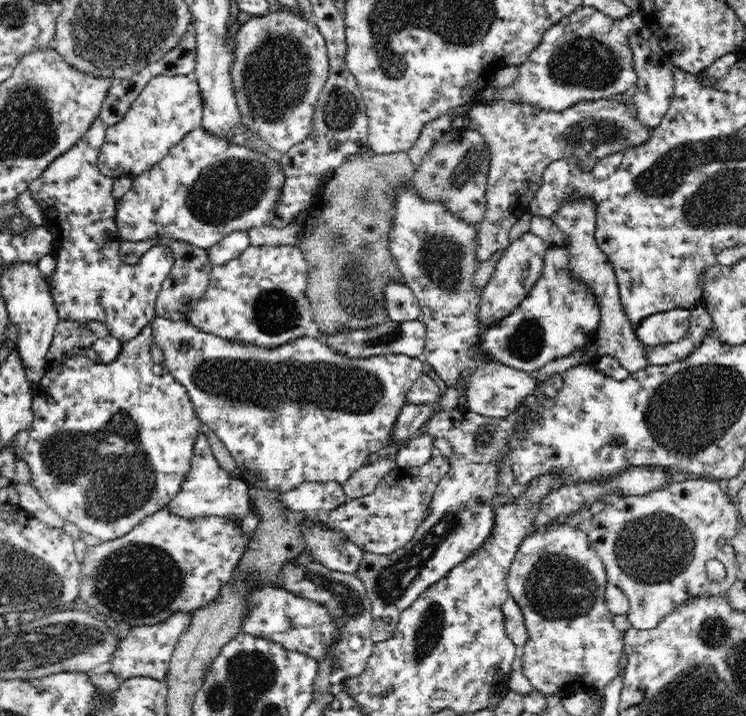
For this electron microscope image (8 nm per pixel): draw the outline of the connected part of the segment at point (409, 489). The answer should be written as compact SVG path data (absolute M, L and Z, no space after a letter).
M431 456L419 467L396 467L379 480L375 490L368 495L350 499L340 507L322 514L322 519L332 529L348 536L363 553L388 554L405 545L416 532L417 526L428 514L429 504L438 483L447 475L449 467L445 456Z

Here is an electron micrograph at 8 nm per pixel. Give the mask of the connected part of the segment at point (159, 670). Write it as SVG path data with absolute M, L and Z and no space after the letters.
M176 614L164 623L132 627L127 635L118 637L117 647L109 659L111 672L123 680L137 676L165 680L173 650L176 648L179 636L188 628L190 621L191 615Z

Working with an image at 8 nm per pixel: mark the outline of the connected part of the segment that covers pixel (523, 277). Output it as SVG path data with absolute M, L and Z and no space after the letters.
M528 232L522 234L515 241L512 240L503 250L501 258L496 262L496 270L494 270L492 278L480 293L477 318L478 327L482 332L511 315L526 299L536 280L540 278L541 270L544 269L545 249L550 247L552 245L546 244L544 240Z

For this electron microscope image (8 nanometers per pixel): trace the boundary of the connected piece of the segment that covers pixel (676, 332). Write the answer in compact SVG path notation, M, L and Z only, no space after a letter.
M676 308L647 316L636 328L635 334L644 347L670 344L686 336L691 322L692 310Z

